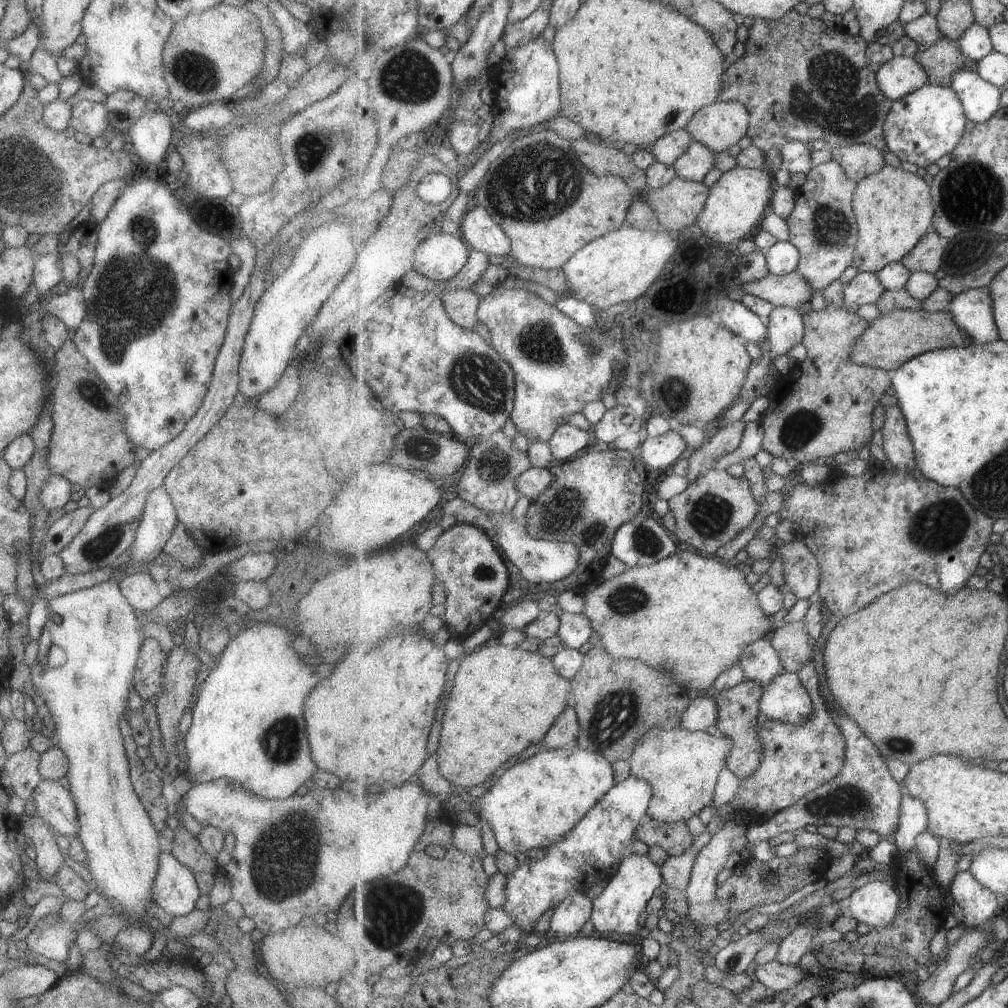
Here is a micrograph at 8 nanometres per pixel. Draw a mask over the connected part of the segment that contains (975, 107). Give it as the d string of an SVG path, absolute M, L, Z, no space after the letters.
M958 70L951 87L961 96L967 118L975 124L989 121L1002 106L1001 88L973 70Z

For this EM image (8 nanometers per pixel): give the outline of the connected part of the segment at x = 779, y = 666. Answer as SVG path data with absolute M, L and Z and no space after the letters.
M769 637L753 642L743 650L740 662L746 680L755 680L764 688L786 671L779 651Z

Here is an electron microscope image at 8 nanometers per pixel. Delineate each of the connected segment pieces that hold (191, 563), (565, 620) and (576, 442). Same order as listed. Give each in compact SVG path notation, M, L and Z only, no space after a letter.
M179 521L175 522L173 534L169 536L162 550L183 568L197 567L202 562L202 549L189 538L185 527Z
M563 613L560 618L561 628L557 635L567 648L579 650L585 642L594 642L596 640L593 622L589 617Z
M565 423L555 430L549 443L554 461L561 463L561 460L569 460L579 450L589 446L589 442L591 442L591 434L587 430Z

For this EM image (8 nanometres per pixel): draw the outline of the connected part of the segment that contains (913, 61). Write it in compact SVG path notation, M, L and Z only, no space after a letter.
M916 55L893 57L876 74L879 88L893 101L906 97L929 82L927 70Z

